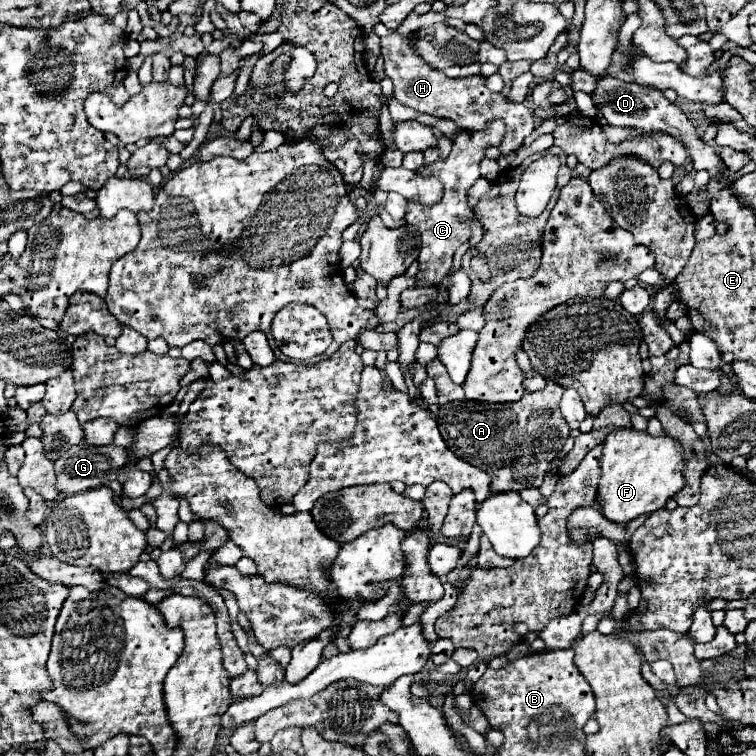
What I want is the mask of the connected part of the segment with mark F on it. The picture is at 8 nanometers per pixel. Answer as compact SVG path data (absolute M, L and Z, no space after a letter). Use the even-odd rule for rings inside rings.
M615 429L603 443L601 457L601 481L599 481L599 505L607 519L627 523L643 513L663 509L667 499L673 497L685 485L685 453L677 439L671 435L653 437L647 431Z

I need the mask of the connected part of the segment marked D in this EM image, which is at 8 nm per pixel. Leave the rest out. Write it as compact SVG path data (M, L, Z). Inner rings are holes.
M601 75L597 79L597 87L591 93L591 99L595 103L595 109L603 115L601 119L609 125L627 125L627 127L637 127L643 131L663 131L667 135L673 135L677 141L687 145L687 153L693 161L693 169L707 169L711 173L711 177L723 173L723 163L719 159L719 155L715 153L715 149L711 145L705 145L699 135L697 129L693 127L693 123L685 117L685 113L681 113L681 109L667 101L663 97L663 93L655 87L649 85L637 85L637 83L627 83L619 77L613 75Z

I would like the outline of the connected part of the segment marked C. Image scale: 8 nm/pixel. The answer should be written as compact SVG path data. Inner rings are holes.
M493 123L487 127L487 131L463 131L459 137L453 139L451 153L447 157L441 157L433 163L427 163L417 169L419 175L435 177L443 183L443 199L435 205L421 205L415 201L407 203L405 221L419 225L421 233L421 253L419 253L419 273L415 275L417 287L437 287L447 277L453 261L455 249L471 237L471 229L467 223L463 223L465 217L473 217L473 211L469 207L469 187L479 179L479 161L483 159L483 149L489 145L495 145L501 141L501 135L505 133L503 123Z

